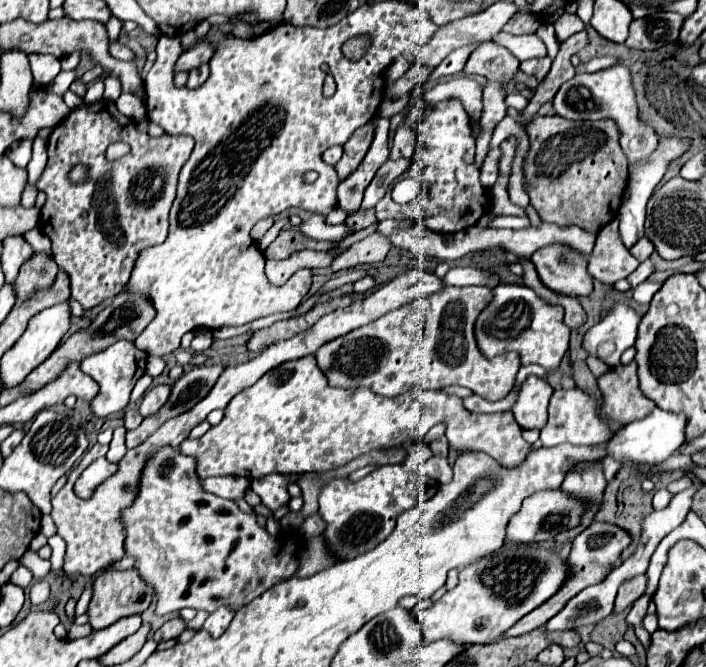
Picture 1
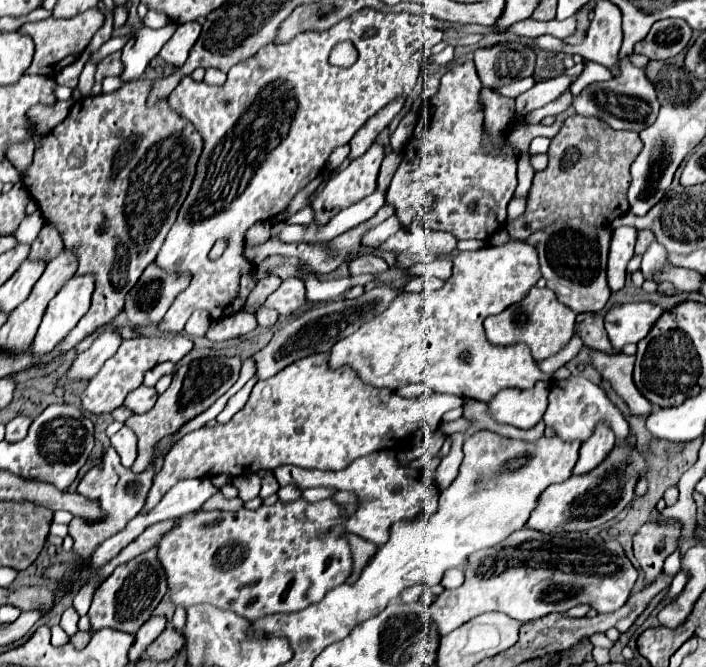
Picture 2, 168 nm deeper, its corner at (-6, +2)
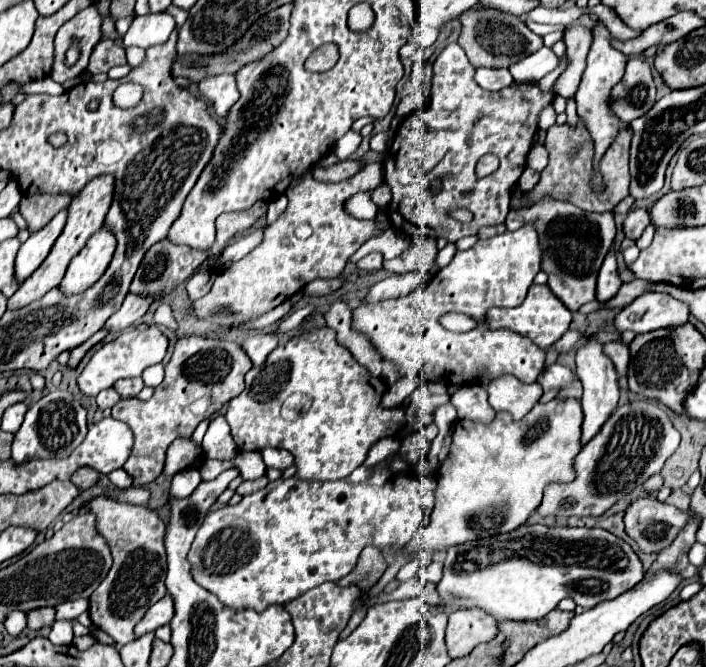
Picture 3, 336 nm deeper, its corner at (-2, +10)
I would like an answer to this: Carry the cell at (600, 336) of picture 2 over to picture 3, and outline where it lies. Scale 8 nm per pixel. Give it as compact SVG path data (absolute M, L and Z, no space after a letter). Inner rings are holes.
M607 342L603 344L603 352L607 352L607 356L613 360L619 376L623 376L629 366L629 348L621 342Z

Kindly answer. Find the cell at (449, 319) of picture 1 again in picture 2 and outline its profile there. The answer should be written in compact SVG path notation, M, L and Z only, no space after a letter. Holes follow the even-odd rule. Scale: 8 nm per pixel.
M507 242L501 246L479 248L475 252L459 252L453 258L453 276L445 282L443 288L435 292L417 292L417 294L399 294L393 298L391 306L377 314L373 320L365 322L357 332L339 340L329 354L331 368L351 366L363 382L377 388L397 390L399 386L423 382L431 392L455 394L461 398L473 398L489 402L497 392L505 388L533 388L539 380L551 380L551 374L539 370L537 362L531 356L527 344L517 342L511 346L495 346L485 338L483 320L491 314L499 314L511 304L521 302L529 290L541 278L537 252L527 242Z

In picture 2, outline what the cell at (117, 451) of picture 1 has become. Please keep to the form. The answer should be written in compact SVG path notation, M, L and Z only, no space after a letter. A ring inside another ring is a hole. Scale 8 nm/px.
M123 426L117 434L113 434L109 438L109 442L117 450L117 454L121 458L121 464L125 468L131 468L135 458L137 458L137 440L135 440L135 434L127 426Z

